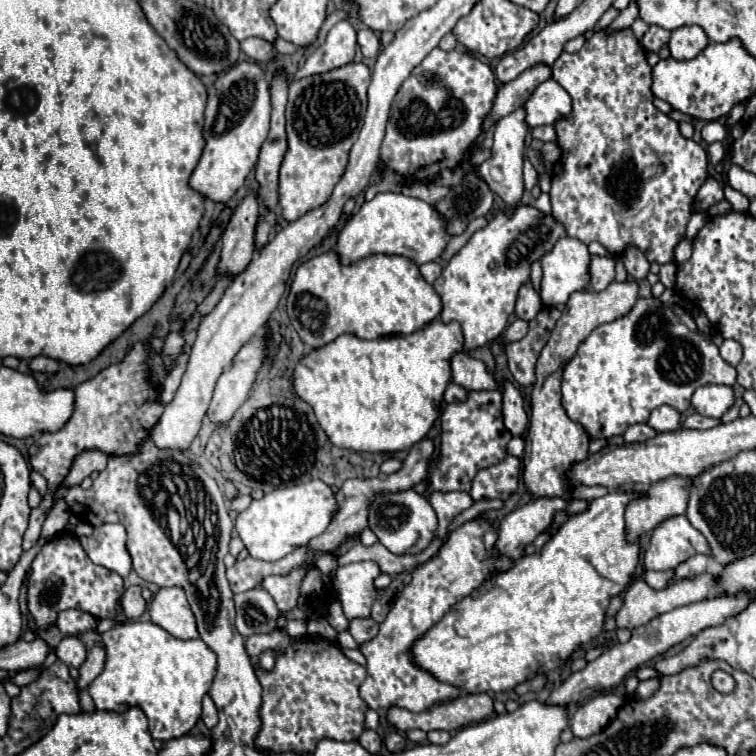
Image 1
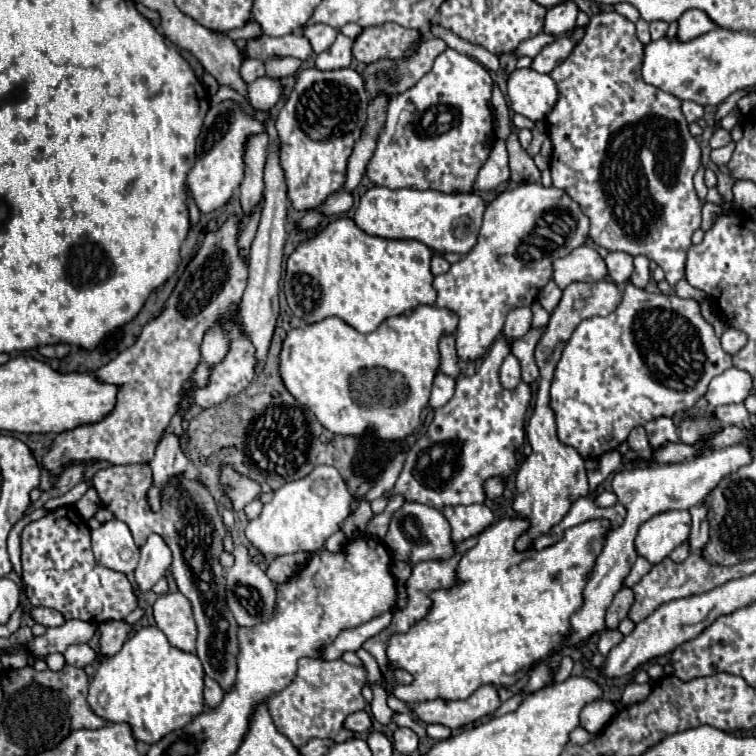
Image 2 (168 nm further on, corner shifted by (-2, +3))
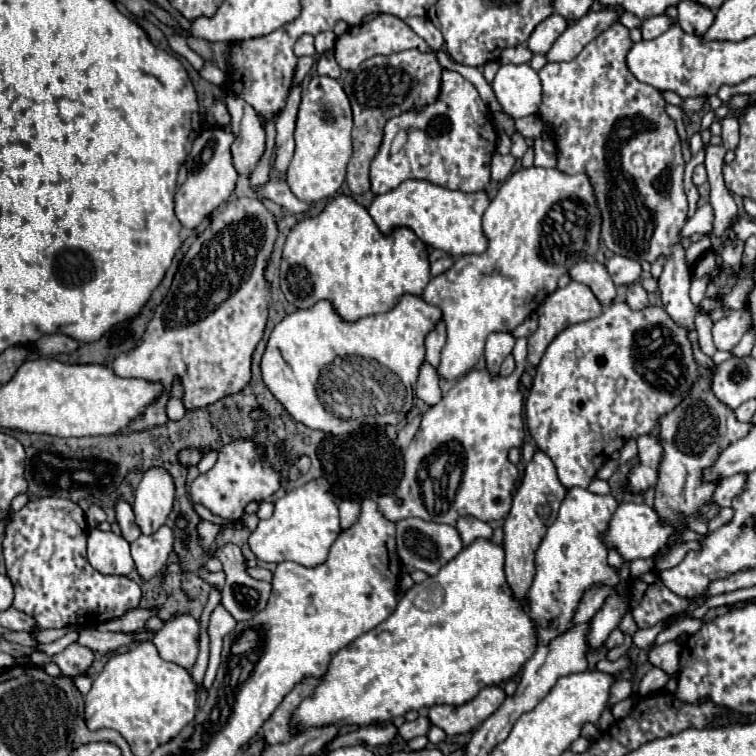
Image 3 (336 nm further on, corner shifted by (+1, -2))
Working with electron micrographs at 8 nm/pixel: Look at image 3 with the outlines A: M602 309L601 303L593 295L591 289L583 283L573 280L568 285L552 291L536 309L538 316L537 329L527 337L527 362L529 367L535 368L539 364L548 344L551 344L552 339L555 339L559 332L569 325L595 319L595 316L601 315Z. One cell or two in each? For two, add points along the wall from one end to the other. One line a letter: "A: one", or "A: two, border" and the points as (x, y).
A: one

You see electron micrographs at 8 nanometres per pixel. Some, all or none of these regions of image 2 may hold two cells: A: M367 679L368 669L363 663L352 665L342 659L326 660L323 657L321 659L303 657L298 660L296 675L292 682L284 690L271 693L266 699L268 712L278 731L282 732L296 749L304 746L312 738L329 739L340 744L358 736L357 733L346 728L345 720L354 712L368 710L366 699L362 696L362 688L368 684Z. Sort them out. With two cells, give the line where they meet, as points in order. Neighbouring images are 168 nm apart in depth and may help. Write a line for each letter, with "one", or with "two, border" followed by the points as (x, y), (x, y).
A: one

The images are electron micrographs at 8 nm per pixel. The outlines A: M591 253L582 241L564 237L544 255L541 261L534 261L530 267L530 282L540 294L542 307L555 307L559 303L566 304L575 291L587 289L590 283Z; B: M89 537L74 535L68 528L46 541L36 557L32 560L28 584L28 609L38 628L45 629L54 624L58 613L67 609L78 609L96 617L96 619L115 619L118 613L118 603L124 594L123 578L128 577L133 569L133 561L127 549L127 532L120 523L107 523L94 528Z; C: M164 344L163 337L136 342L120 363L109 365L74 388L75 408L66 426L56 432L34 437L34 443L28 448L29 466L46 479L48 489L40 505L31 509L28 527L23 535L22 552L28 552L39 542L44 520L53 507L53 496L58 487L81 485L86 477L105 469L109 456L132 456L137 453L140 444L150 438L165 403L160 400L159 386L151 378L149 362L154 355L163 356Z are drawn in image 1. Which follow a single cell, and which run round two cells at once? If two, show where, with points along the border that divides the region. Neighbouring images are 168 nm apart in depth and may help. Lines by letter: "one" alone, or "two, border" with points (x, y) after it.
A: two, border (541, 261), (542, 276), (539, 292)
B: two, border (79, 538), (83, 550), (93, 563), (100, 564), (123, 577)
C: two, border (109, 455), (96, 449), (80, 452), (73, 459), (67, 474), (63, 478), (63, 485)

